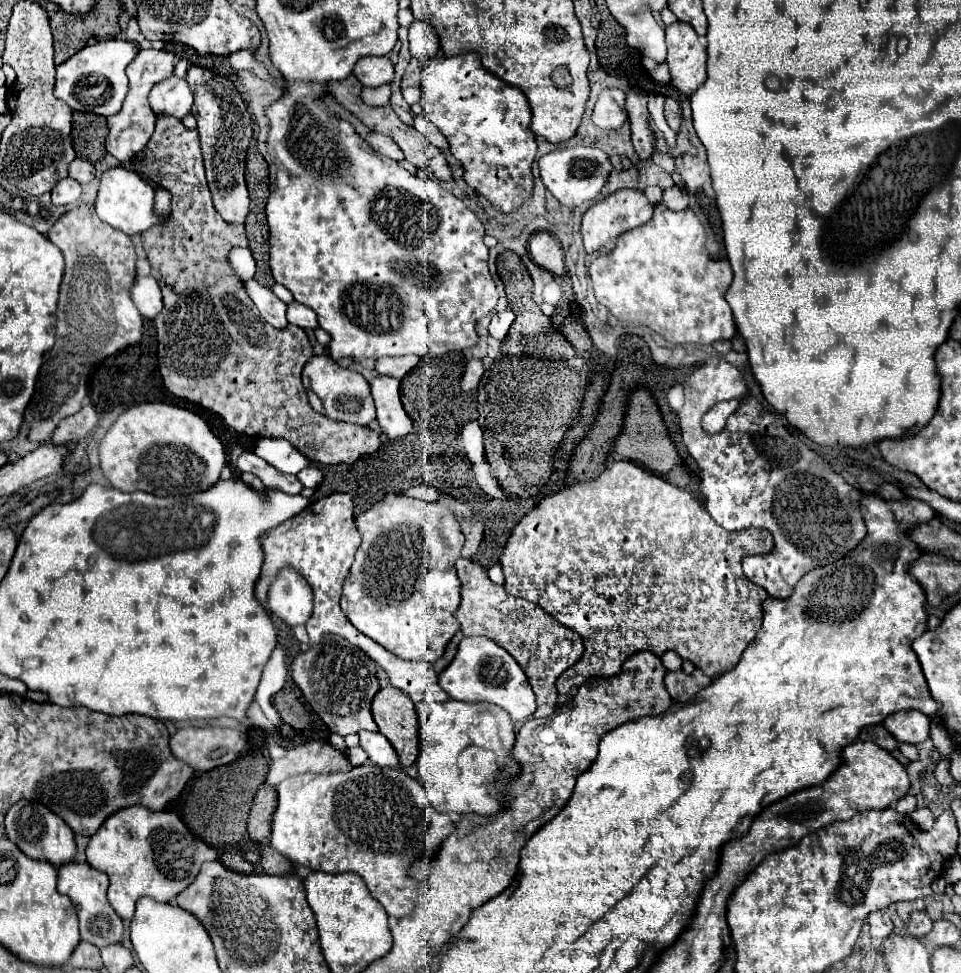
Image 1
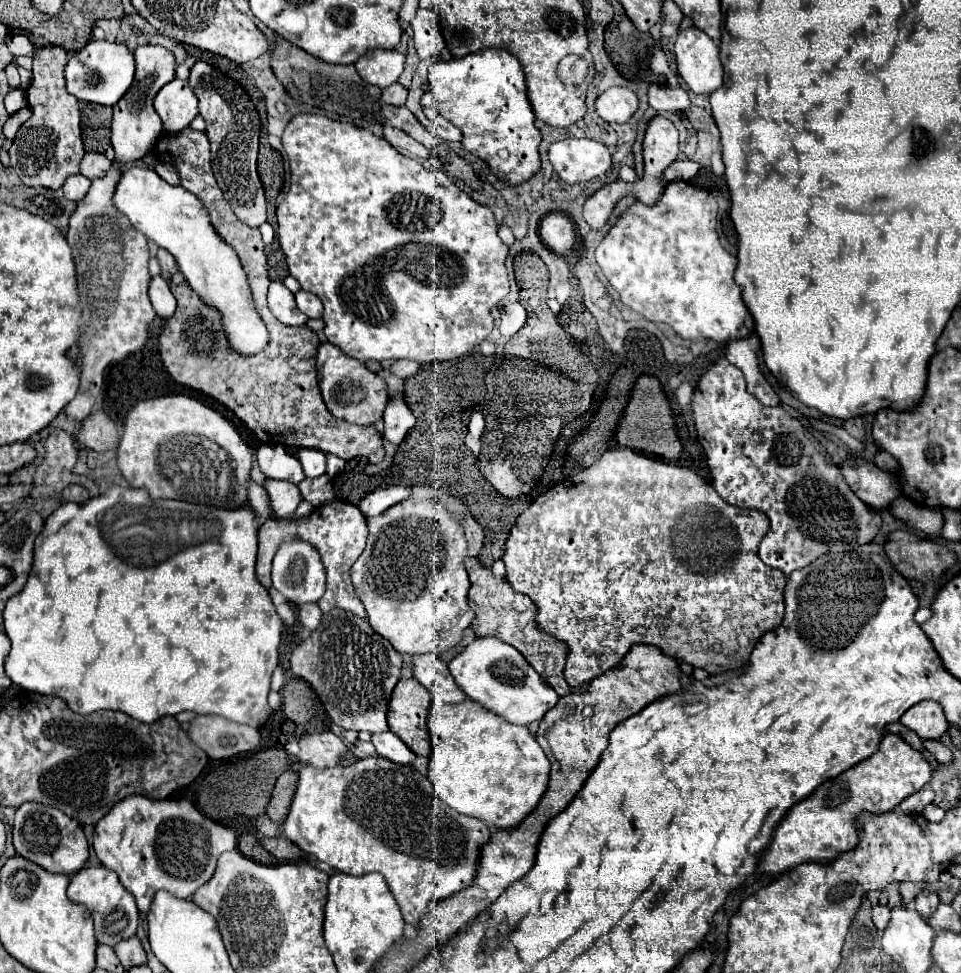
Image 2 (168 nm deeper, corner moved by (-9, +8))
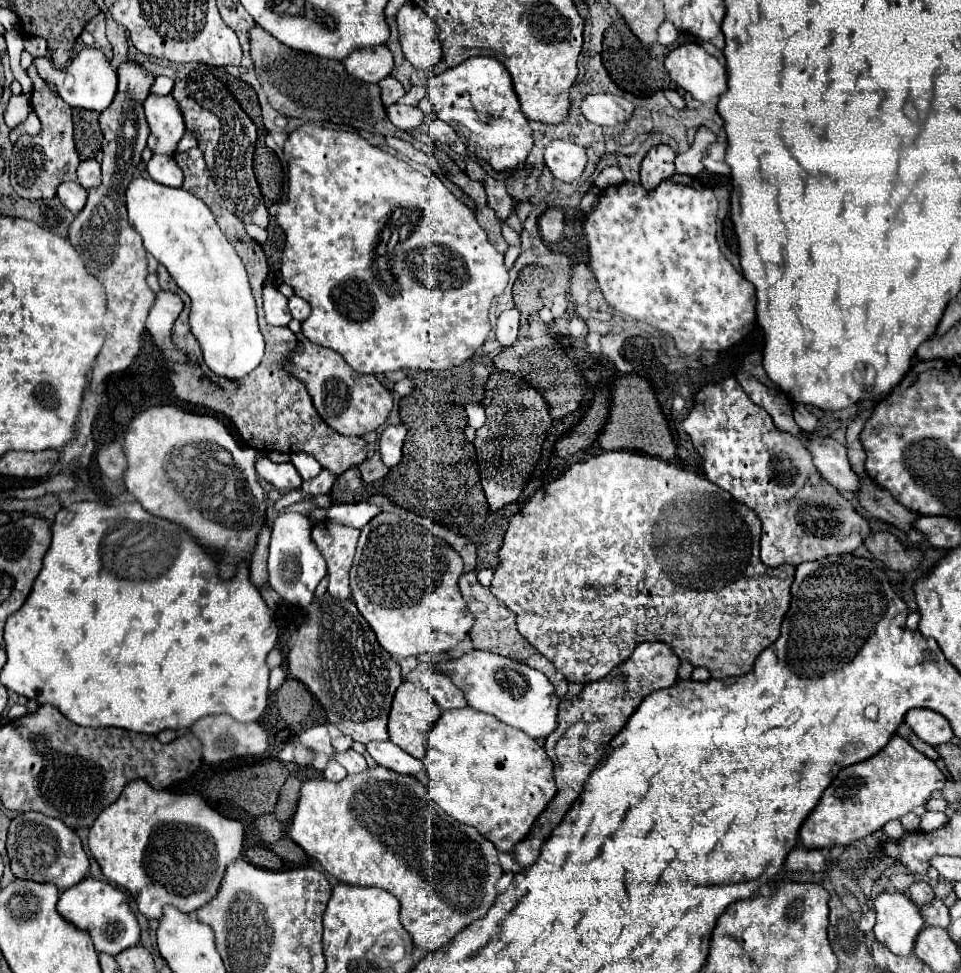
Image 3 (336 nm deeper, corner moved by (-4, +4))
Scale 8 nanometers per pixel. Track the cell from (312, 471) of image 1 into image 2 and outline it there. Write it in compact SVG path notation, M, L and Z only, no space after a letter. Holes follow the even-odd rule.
M300 449L298 451L298 459L302 463L304 475L306 477L320 477L326 471L326 461L324 461L324 453L322 451L314 451L314 449Z

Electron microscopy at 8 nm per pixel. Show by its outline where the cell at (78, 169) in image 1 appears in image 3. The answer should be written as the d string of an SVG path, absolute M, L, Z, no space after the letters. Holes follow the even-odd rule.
M95 159L81 161L79 167L77 167L77 181L85 189L93 189L93 187L101 185L101 167L99 167L99 163Z

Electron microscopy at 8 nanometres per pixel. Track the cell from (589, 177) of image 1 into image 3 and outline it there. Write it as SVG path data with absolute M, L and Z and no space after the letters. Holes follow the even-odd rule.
M555 139L545 147L545 165L549 171L565 183L575 181L581 177L587 163L585 149L563 139Z

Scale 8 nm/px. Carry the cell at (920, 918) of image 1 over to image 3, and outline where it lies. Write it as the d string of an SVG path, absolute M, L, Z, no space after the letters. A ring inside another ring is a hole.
M915 881L909 889L909 897L915 905L925 905L925 903L931 903L935 899L935 893L933 893L933 887L927 883L927 881Z

